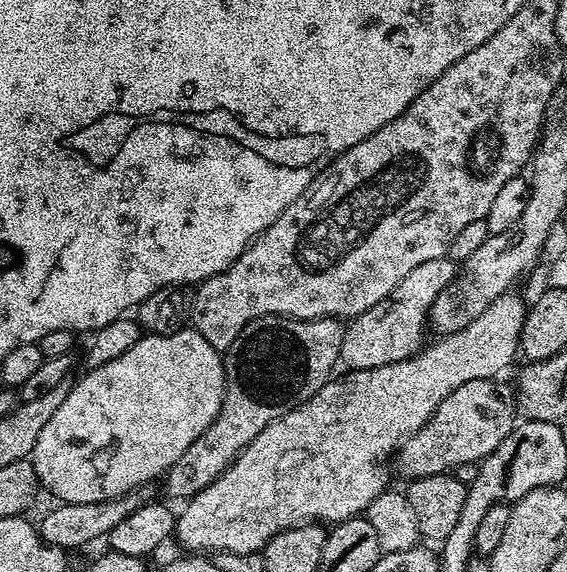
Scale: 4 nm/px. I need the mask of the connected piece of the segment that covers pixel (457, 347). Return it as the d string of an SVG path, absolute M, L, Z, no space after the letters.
M517 293L502 294L495 302L488 304L488 308L484 308L484 312L480 316L476 316L476 320L472 320L472 324L468 324L468 328L464 328L455 334L448 334L439 337L438 342L427 345L418 351L412 358L405 358L402 362L393 362L387 366L380 368L368 368L367 370L351 370L345 376L347 378L335 377L333 380L326 382L319 390L311 396L306 402L302 402L294 410L289 412L282 418L277 418L274 422L267 424L265 428L256 436L256 440L252 440L246 446L246 449L238 455L238 459L233 462L230 467L221 474L212 484L208 484L208 488L204 488L200 493L195 494L193 498L185 503L186 506L176 518L176 538L183 547L191 546L194 552L210 552L206 550L220 550L223 555L257 555L268 544L268 540L272 540L272 536L276 536L281 530L293 529L295 526L308 526L311 524L337 524L348 520L349 518L359 517L377 497L379 497L386 484L386 470L382 465L386 461L391 461L392 455L398 450L399 445L405 441L411 434L417 432L422 425L433 416L434 410L437 408L445 397L452 395L462 384L468 383L468 380L480 380L481 378L497 379L497 374L501 370L506 370L510 366L510 361L520 354L520 343L522 340L522 325L526 319L528 309L527 303L522 303L516 296Z

